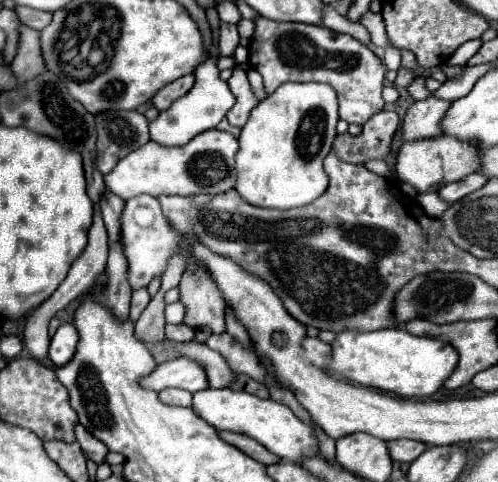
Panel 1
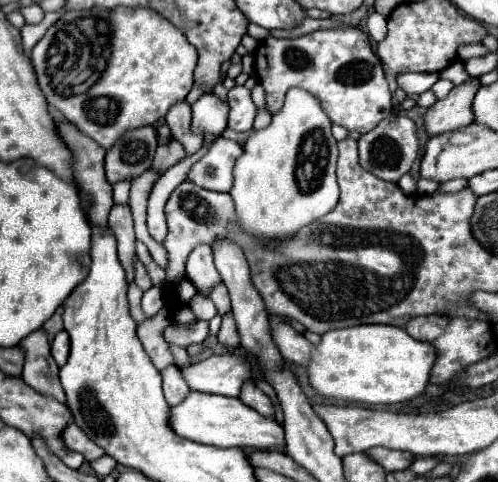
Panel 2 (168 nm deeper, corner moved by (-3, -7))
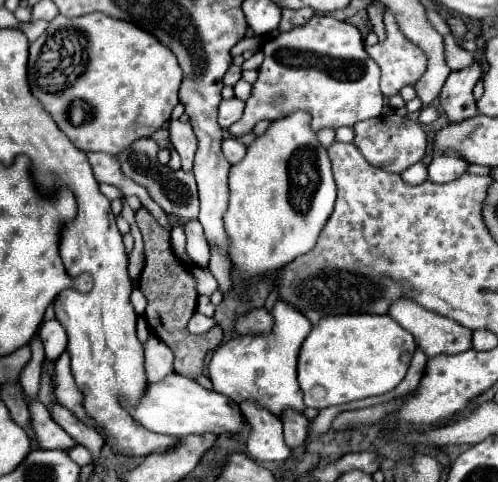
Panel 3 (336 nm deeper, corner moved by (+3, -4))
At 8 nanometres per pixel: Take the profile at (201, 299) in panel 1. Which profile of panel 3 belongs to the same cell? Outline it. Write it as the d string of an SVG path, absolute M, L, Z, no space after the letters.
M192 220L186 224L186 254L194 266L200 266L200 268L208 266L210 248L206 244L206 238L198 220Z

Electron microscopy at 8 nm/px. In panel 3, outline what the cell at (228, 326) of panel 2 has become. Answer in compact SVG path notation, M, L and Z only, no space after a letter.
M212 252L212 258L210 258L210 264L208 264L208 270L216 276L218 284L220 284L220 292L226 296L230 286L232 286L232 278L230 278L230 272L232 272L232 266L230 262L226 262L226 258L222 254L216 254Z

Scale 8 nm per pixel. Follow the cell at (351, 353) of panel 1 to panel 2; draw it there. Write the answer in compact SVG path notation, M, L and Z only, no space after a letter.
M356 325L322 335L306 365L310 387L324 399L354 405L390 405L420 397L430 383L434 347L414 341L402 327Z

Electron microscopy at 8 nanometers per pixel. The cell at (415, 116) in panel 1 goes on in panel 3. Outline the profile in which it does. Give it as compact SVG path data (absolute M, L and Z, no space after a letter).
M472 64L470 68L452 72L440 92L440 110L446 114L450 122L460 122L464 118L472 118L478 114L476 100L472 96L472 88L482 76L482 70L478 64Z

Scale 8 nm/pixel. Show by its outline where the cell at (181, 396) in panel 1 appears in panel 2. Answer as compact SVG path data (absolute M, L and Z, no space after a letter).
M168 365L160 371L162 375L162 381L164 381L164 397L168 401L168 405L176 405L184 399L184 395L188 395L190 387L186 385L182 373L180 373L180 367L174 367L174 365Z

